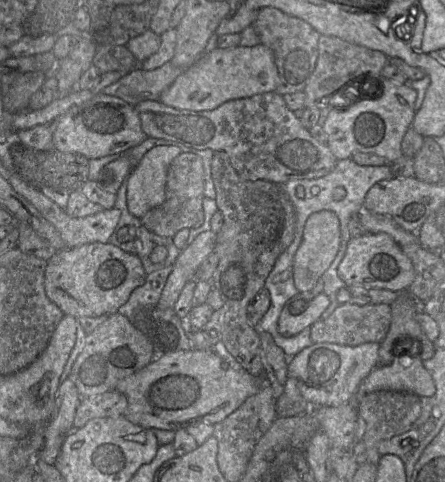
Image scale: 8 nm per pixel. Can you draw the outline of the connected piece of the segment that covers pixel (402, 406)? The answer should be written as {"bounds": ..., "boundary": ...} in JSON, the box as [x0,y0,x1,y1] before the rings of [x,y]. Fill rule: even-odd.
{"bounds":[359,390,422,466],"boundary":[[[381,390],[365,395],[359,404],[359,415],[366,422],[363,442],[366,446],[367,462],[378,466],[381,455],[378,445],[394,436],[412,429],[422,412],[420,397],[410,392]]]}

